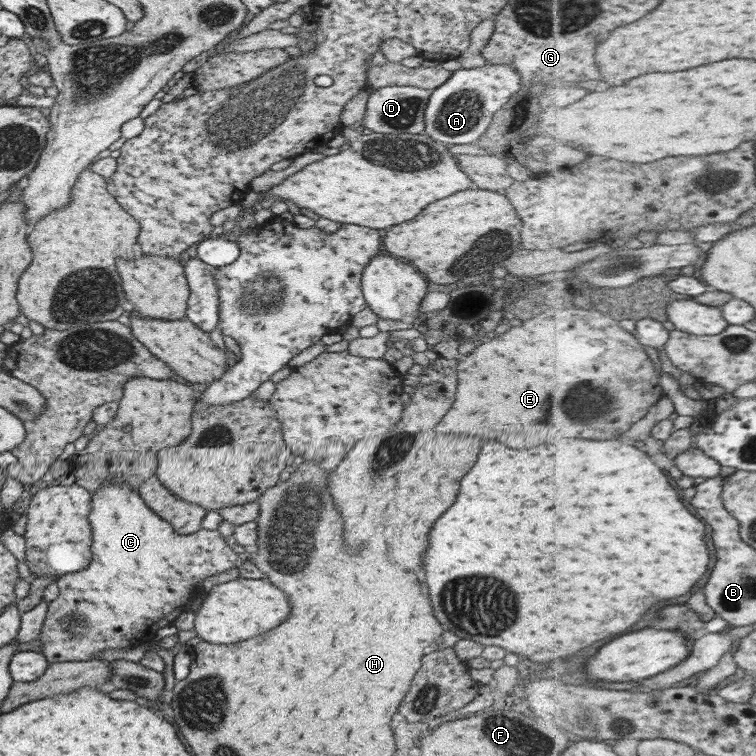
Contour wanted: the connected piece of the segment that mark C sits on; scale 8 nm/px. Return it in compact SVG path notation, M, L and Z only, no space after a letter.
M107 480L91 493L91 510L87 514L91 526L91 562L79 572L55 580L57 597L48 603L38 640L41 654L48 663L91 660L93 654L111 648L125 648L151 641L155 631L185 616L189 592L205 578L221 574L233 567L237 553L229 547L217 530L199 529L193 534L177 534L159 518L137 492L123 482Z

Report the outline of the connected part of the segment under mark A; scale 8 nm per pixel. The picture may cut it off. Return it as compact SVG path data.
M486 63L481 67L457 69L431 91L424 108L423 133L446 145L475 143L487 128L491 116L522 84L519 73L509 64Z

